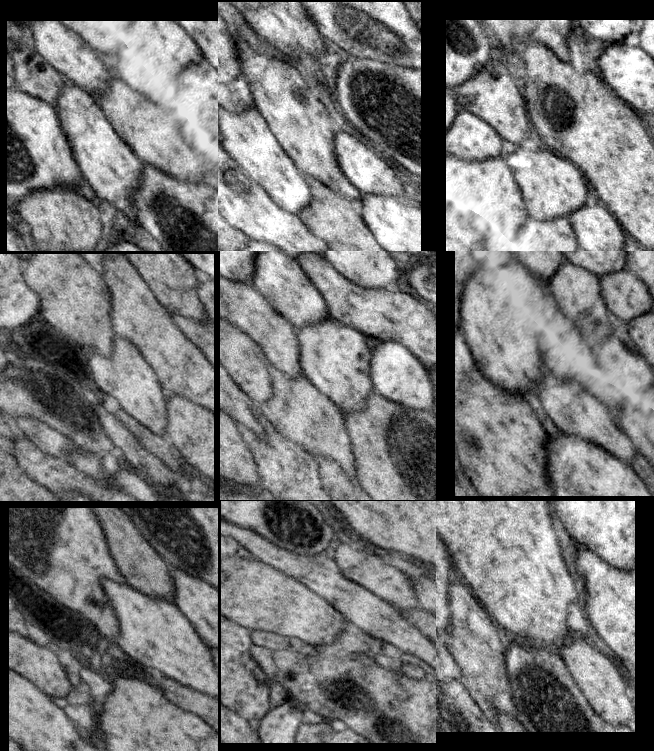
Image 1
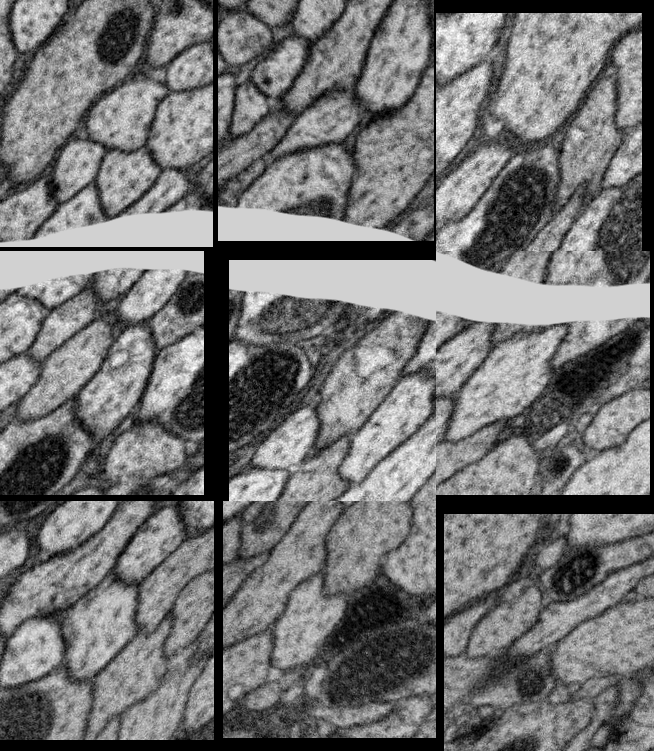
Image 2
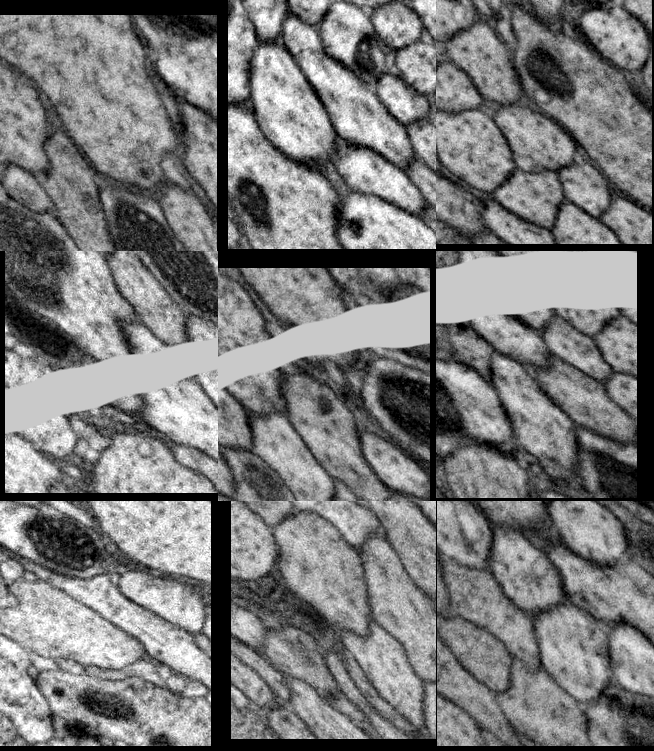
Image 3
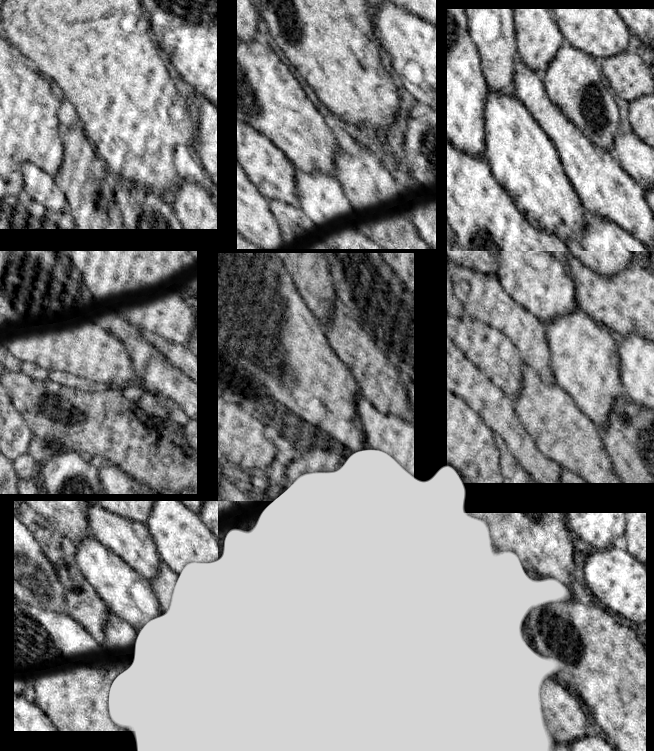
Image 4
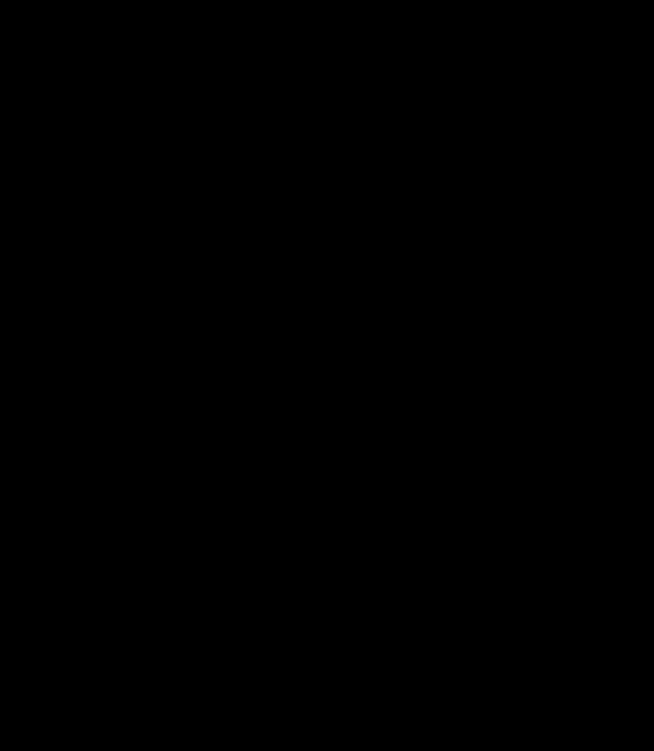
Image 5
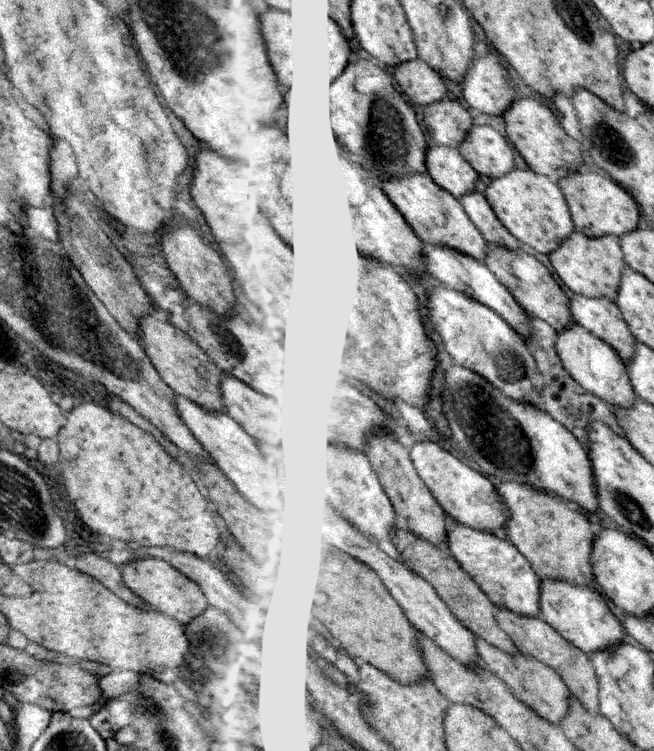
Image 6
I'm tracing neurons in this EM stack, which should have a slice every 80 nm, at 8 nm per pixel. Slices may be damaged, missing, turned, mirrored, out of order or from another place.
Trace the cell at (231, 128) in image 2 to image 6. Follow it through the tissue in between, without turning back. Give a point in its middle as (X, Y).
(478, 209)

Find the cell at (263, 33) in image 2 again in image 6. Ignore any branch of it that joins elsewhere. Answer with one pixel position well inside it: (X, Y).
(447, 122)

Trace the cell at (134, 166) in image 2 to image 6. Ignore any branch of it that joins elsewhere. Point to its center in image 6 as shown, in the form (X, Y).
(593, 268)

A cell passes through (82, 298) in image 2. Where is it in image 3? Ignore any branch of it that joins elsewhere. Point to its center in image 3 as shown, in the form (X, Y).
(564, 342)

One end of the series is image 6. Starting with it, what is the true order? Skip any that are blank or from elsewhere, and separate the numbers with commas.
6, 4, 3, 1, 2

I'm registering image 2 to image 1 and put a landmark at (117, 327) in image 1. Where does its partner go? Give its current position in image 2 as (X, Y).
(310, 581)

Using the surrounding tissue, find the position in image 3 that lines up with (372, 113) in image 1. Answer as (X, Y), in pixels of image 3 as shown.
(389, 401)

